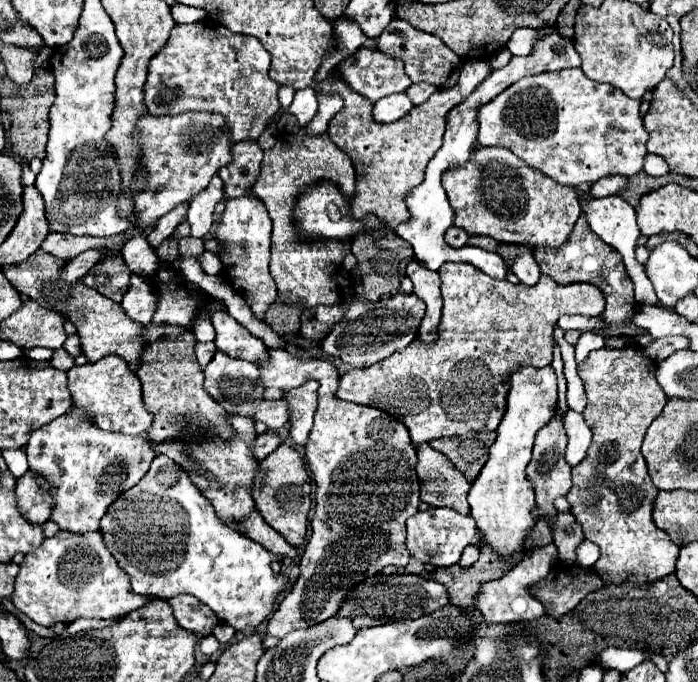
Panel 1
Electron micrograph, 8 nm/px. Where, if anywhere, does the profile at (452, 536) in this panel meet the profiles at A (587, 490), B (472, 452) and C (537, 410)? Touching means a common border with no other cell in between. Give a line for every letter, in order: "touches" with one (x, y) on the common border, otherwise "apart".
A: apart
B: apart
C: touches (476, 524)

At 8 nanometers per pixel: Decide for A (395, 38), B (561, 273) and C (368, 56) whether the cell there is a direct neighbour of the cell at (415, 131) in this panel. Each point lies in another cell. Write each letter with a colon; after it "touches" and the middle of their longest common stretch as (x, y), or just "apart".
A: touches (457, 78)
B: apart
C: touches (354, 89)

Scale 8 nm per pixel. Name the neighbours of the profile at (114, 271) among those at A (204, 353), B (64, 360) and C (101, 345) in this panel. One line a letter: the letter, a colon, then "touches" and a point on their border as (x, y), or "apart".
A: apart
B: apart
C: touches (99, 292)

